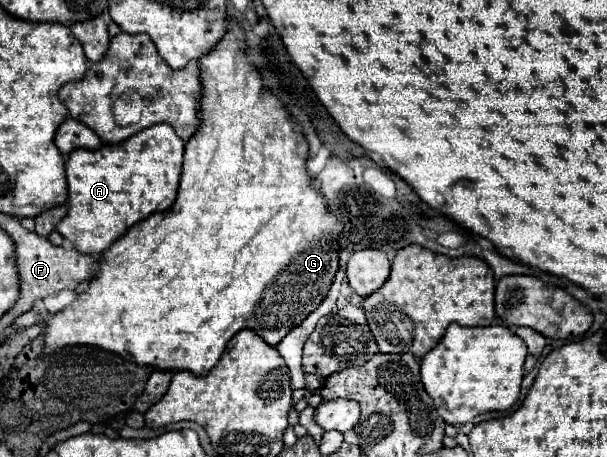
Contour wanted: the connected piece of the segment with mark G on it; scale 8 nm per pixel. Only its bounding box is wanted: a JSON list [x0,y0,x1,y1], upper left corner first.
[44,20,344,376]

